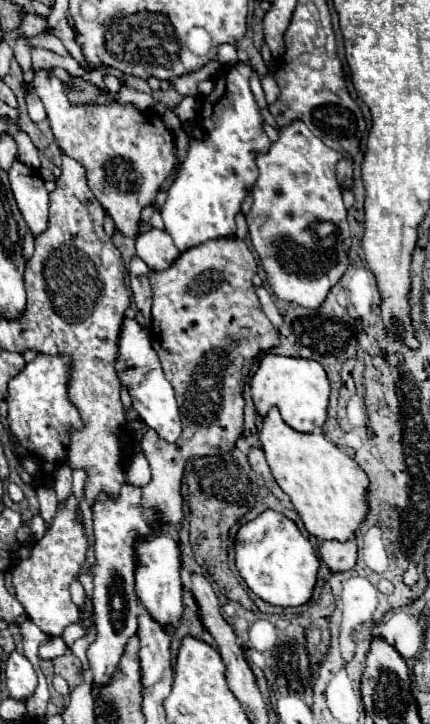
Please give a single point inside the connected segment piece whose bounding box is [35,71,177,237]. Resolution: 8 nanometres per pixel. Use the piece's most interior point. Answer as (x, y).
(127, 154)

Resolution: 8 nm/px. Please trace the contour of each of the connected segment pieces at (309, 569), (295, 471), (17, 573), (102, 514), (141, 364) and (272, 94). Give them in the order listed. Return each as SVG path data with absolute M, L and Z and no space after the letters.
M265 511L257 519L241 525L235 539L237 571L247 587L263 601L279 607L297 607L311 599L319 573L319 557L313 545L301 535L297 525L277 511Z
M271 407L263 417L259 427L259 441L277 485L291 497L291 503L309 535L321 541L351 539L367 511L365 471L337 445L333 445L321 431L299 433L291 429L281 419L277 407Z
M75 495L57 503L57 513L55 513L51 525L45 529L45 535L41 539L31 541L29 547L31 547L29 557L13 559L11 567L9 567L15 597L23 605L27 617L43 633L47 633L51 637L59 637L61 631L69 623L75 623L79 619L79 609L71 601L69 587L75 579L79 579L81 567L87 559L87 549L89 549L79 501Z
M125 485L119 493L117 503L111 499L99 499L99 503L95 503L91 511L93 511L93 533L95 533L93 611L95 611L97 639L87 649L87 659L95 675L93 681L97 685L103 685L115 673L127 641L137 633L139 599L135 595L135 579L133 579L133 573L135 573L133 543L135 543L135 537L147 535L151 529L143 519L141 489L135 485Z
M123 319L119 339L117 339L117 359L115 359L115 371L119 375L119 381L123 387L127 387L131 401L139 413L139 419L147 423L147 427L155 429L155 433L165 439L167 443L175 443L181 435L181 415L175 401L175 393L171 383L159 371L159 357L155 355L155 349L151 347L151 335L149 327L135 321L135 319Z
M267 75L267 77L263 77L263 91L265 91L265 99L267 99L267 103L271 105L273 101L277 101L277 97L279 97L279 87L277 87L277 83L275 83L275 79L271 77L271 75Z

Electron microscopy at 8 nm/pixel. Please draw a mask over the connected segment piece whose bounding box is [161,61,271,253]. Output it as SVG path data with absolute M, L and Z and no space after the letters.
M239 61L215 81L213 93L201 99L195 125L201 129L203 137L189 135L189 151L183 169L169 187L167 203L161 209L165 231L173 237L181 253L199 243L235 235L235 215L243 199L253 191L257 179L255 159L271 147L263 131L263 113L249 89L251 75L251 65Z

